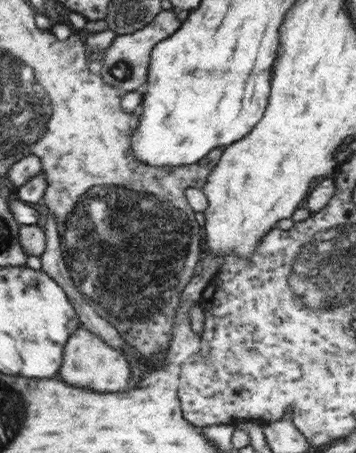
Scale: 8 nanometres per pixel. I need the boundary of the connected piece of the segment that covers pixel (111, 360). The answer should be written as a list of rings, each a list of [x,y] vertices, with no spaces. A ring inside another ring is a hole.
[[[78,325],[76,337],[72,337],[72,341],[66,343],[57,379],[67,382],[68,385],[90,390],[90,392],[106,394],[124,391],[128,377],[130,377],[130,371],[128,371],[124,353],[120,349],[112,349],[110,345],[106,345],[96,337],[96,334],[92,334]]]

